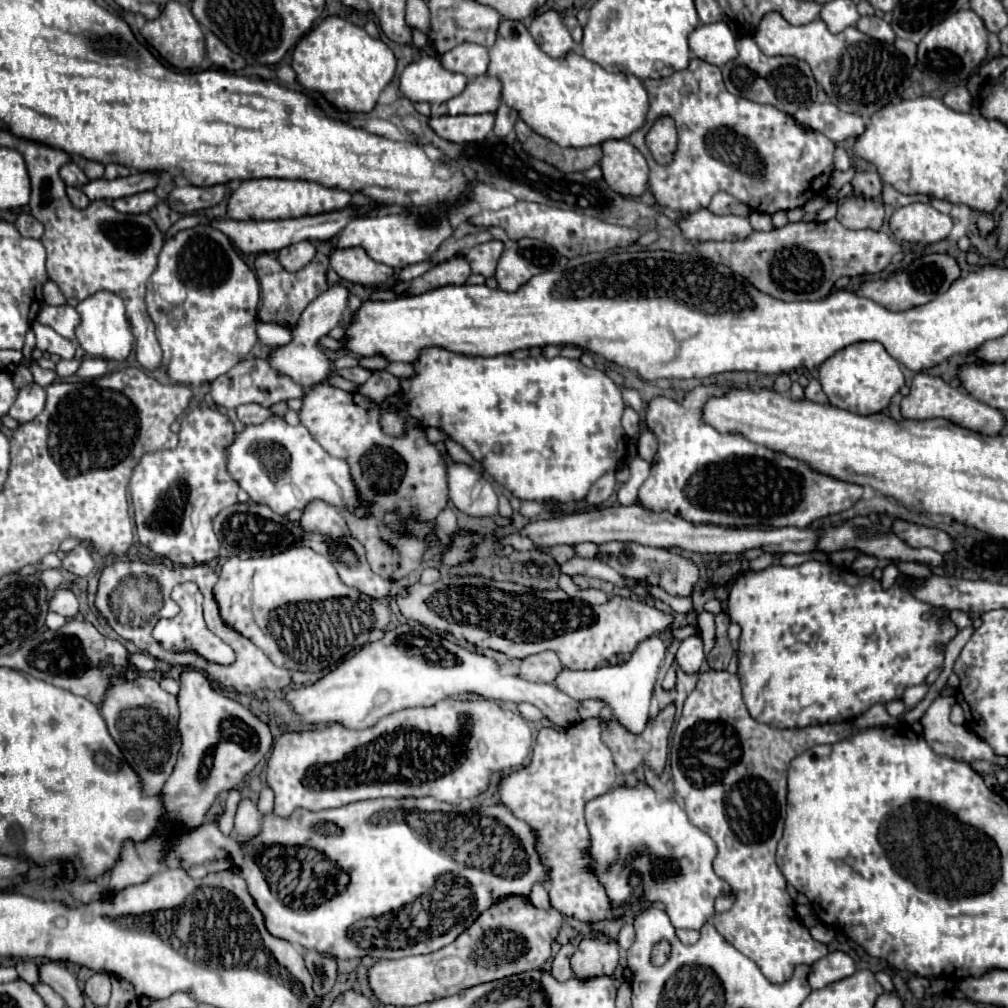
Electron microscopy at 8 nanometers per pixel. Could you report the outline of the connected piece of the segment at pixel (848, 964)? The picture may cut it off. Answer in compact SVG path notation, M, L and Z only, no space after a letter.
M836 950L812 964L808 982L810 982L810 988L816 990L816 988L824 988L836 980L842 980L846 976L852 976L854 972L856 972L854 960L846 952Z

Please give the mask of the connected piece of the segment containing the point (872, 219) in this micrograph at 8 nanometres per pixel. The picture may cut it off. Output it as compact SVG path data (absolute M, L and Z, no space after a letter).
M852 196L842 200L842 204L838 206L836 220L842 226L848 226L850 230L862 230L862 228L880 230L884 224L884 206L880 200L874 198Z

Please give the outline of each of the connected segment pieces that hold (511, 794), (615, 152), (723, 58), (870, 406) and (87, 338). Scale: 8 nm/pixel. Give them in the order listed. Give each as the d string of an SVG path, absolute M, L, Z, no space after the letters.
M600 718L582 720L580 724L574 724L570 728L558 730L558 728L542 728L536 746L532 752L532 762L516 772L512 772L506 780L500 782L500 798L504 806L520 820L524 820L534 836L536 836L536 852L540 854L540 862L544 864L548 878L544 886L550 894L550 904L564 916L582 920L582 922L598 922L610 916L612 900L608 898L602 882L598 880L596 872L592 870L594 860L590 856L590 834L584 822L584 806L606 794L616 782L616 766L612 762L610 750L604 746L600 738Z
M626 140L602 142L602 178L624 196L642 196L648 184L648 164L644 156Z
M714 22L714 24L700 24L690 36L690 50L694 52L696 58L714 64L714 66L724 66L732 58L736 58L736 38L732 30L724 22Z
M880 342L850 344L824 360L818 372L828 402L854 414L876 414L886 410L890 398L904 386L904 374L900 370L900 364L886 352Z
M96 292L88 298L84 298L78 306L76 306L78 314L80 314L80 324L76 326L76 340L78 344L84 348L84 352L88 352L94 358L108 358L108 360L126 360L134 338L126 320L126 310L124 310L124 302L120 296L112 294L112 292Z

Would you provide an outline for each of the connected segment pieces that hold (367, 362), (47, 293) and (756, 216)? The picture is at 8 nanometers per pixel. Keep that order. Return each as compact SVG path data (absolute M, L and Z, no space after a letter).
M376 354L376 356L364 358L364 360L362 360L362 364L364 364L364 366L368 366L368 370L386 370L386 366L388 366L388 360L386 360L384 356Z
M48 280L44 286L44 302L52 304L52 306L62 306L66 302L66 298L60 294L58 286L52 280Z
M752 212L748 216L748 220L750 220L750 224L752 224L754 230L772 230L774 228L772 222L770 222L770 216L764 214L764 212Z

